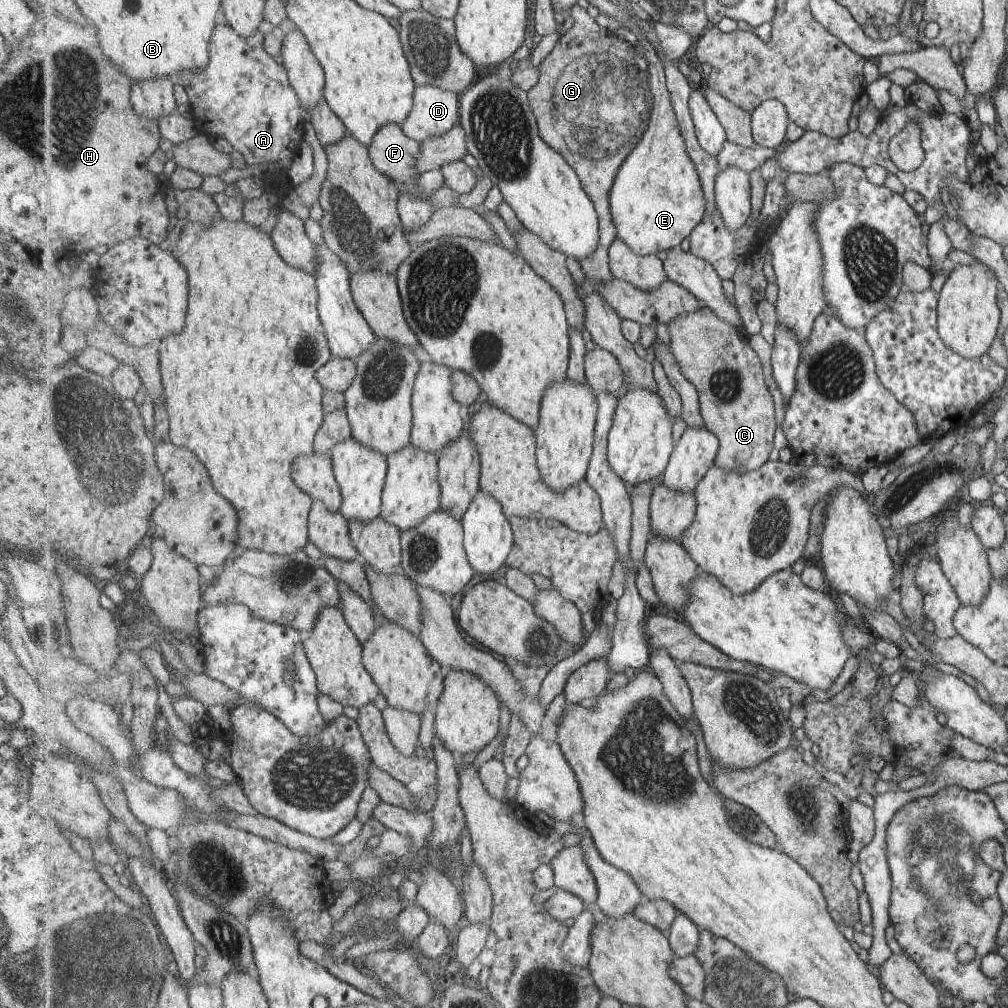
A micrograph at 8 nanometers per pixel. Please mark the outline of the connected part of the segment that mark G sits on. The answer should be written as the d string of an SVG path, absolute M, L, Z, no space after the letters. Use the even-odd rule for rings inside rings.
M579 4L572 8L570 20L573 25L559 36L550 53L536 66L539 68L540 83L529 91L530 105L536 114L541 136L551 146L559 146L561 154L578 172L598 211L600 241L590 257L580 260L580 266L591 281L611 283L615 278L610 267L610 248L618 237L618 228L614 223L610 192L619 169L649 128L654 110L654 94L650 85L650 72L648 68L644 70L643 66L639 66L639 50L635 50L635 46L597 24L595 16Z

